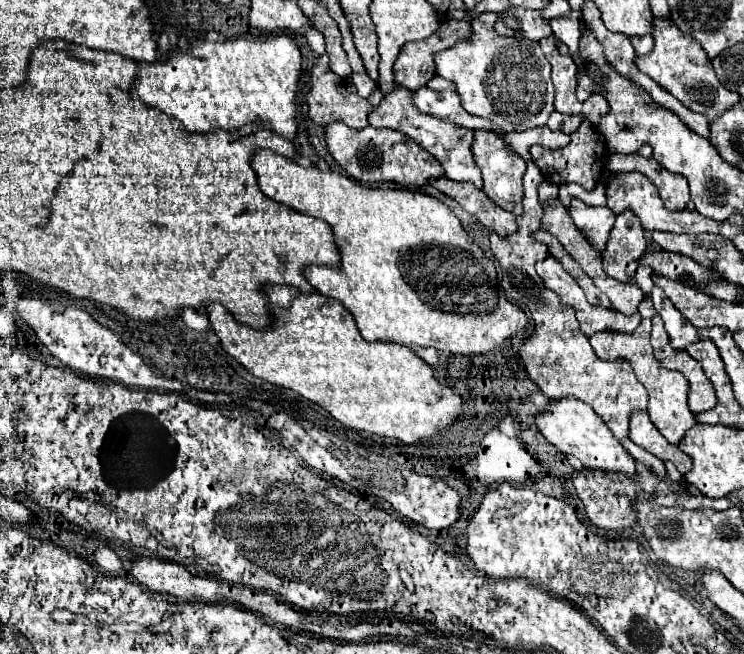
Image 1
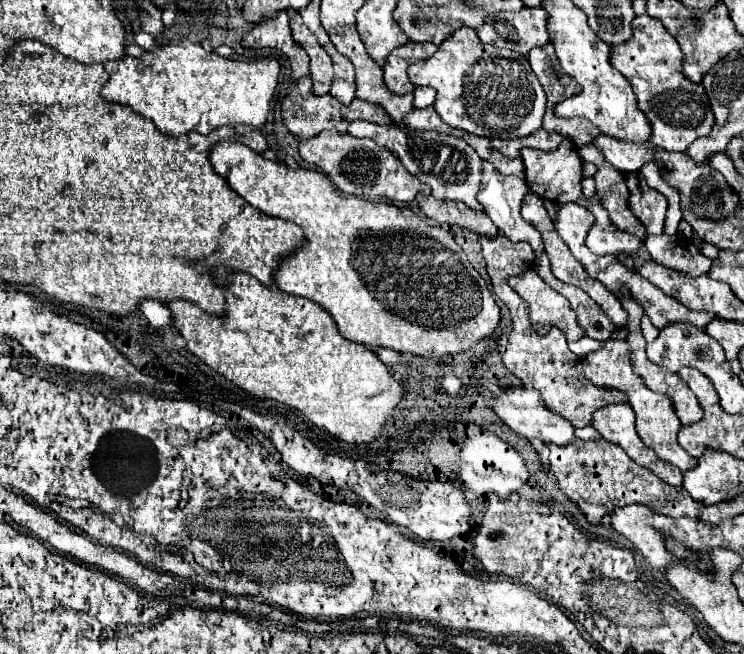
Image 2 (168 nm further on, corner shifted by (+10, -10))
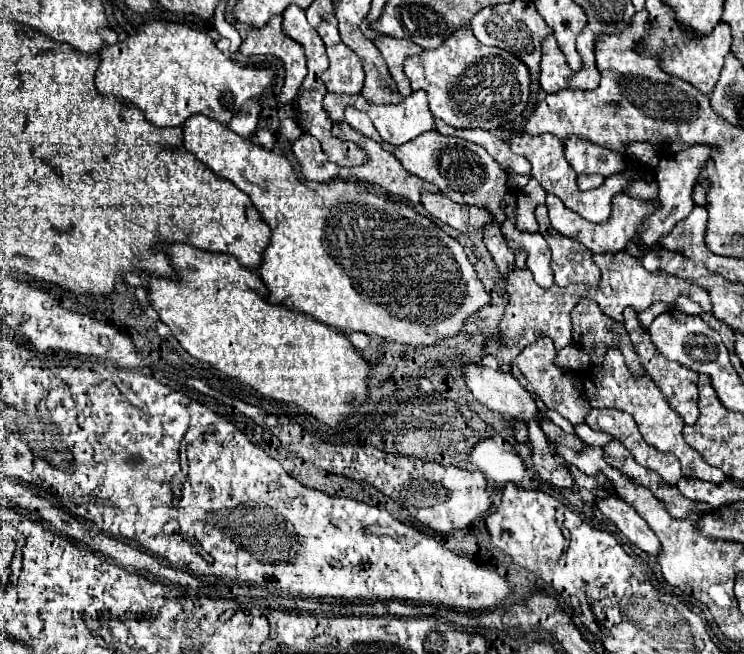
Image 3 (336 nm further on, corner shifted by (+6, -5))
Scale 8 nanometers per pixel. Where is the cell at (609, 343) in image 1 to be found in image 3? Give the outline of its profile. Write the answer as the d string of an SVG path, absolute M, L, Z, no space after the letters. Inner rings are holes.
M616 346L608 348L608 352L604 354L602 366L592 366L588 370L584 388L590 398L592 408L618 408L618 410L630 412L634 416L644 440L662 452L672 452L680 460L682 474L686 478L700 478L700 480L708 480L708 482L722 482L726 478L726 474L722 470L706 464L704 458L700 456L700 452L696 452L682 440L684 420L668 406L666 398L660 394L660 390L648 376L634 376L626 368L624 358L622 358L620 350L616 350Z

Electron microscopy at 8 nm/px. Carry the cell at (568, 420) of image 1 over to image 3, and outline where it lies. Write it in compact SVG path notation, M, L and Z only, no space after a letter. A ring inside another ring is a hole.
M470 364L464 368L464 374L468 378L468 388L472 390L474 398L488 406L490 410L502 414L504 418L518 418L518 420L524 420L524 422L530 422L530 420L540 420L542 418L542 412L540 408L536 406L536 398L532 392L528 392L510 372L504 372L504 370L494 370L494 368L486 368L486 366L476 366L476 364Z

